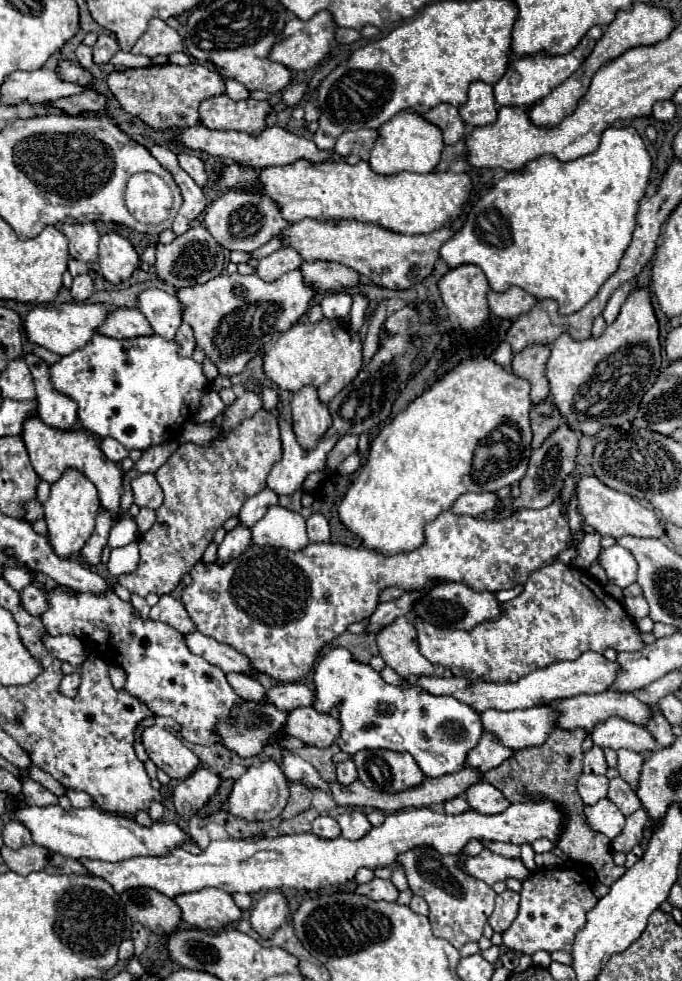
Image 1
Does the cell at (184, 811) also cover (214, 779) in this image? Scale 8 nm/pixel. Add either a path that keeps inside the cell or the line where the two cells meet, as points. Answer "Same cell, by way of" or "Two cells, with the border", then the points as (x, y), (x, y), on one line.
Same cell, by way of (202, 798)

